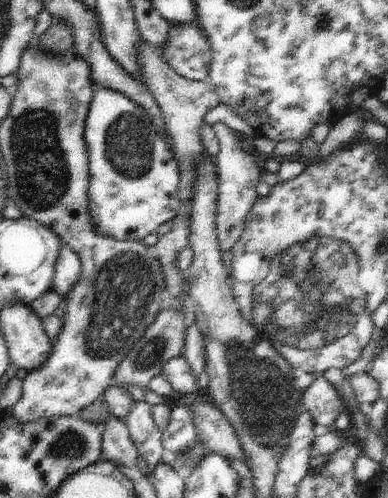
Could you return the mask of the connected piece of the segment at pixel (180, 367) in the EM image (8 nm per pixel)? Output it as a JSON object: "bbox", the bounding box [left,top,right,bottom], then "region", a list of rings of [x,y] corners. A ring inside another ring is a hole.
{"bbox":[161,356,205,396],"region":[[[177,356],[177,358],[171,358],[163,364],[161,368],[161,376],[169,382],[169,386],[179,392],[181,396],[189,394],[189,392],[199,392],[201,396],[205,394],[203,390],[203,384],[197,382],[197,378],[193,376],[193,370],[189,368],[187,364],[187,358],[185,356]]]}

